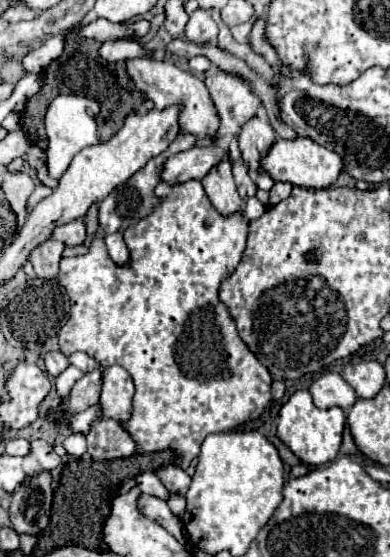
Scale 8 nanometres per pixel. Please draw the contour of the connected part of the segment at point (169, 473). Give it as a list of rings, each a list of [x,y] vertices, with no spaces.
[[[168,465],[168,467],[162,467],[156,471],[158,479],[162,481],[162,485],[168,489],[168,491],[178,491],[182,495],[186,495],[186,489],[190,485],[190,477],[180,469],[180,467],[174,467],[174,465]]]

